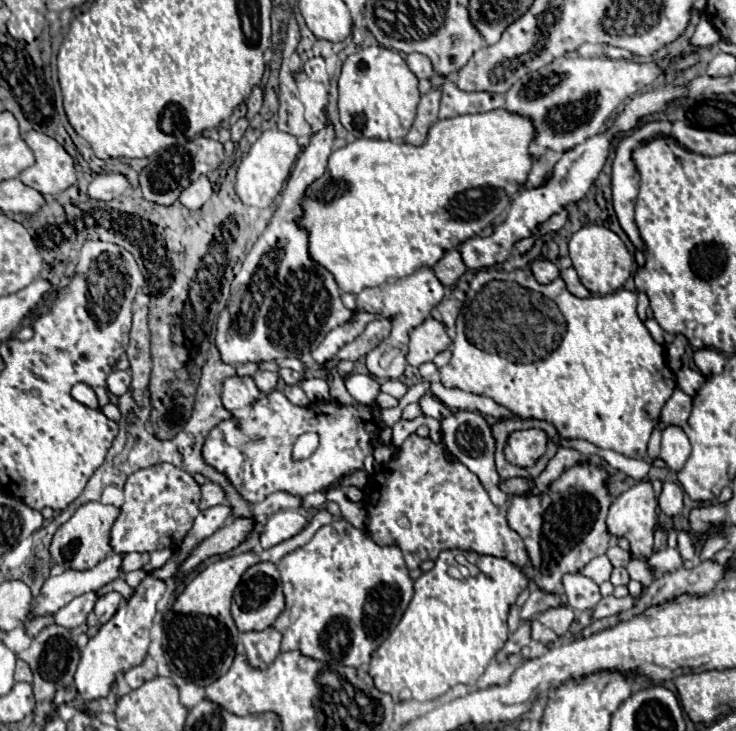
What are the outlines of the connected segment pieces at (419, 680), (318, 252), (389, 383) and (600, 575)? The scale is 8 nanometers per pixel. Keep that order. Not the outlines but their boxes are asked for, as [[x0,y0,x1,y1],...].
[[370,550,528,702],[298,110,534,294],[380,380,408,400],[580,556,612,584]]

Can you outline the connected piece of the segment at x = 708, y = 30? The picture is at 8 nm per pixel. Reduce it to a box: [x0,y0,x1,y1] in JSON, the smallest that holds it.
[692,18,720,46]

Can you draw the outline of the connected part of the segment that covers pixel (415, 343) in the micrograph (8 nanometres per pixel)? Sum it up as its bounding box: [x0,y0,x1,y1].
[406,318,452,366]

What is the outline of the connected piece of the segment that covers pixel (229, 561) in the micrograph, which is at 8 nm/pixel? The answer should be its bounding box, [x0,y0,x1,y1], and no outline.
[164,508,334,686]

